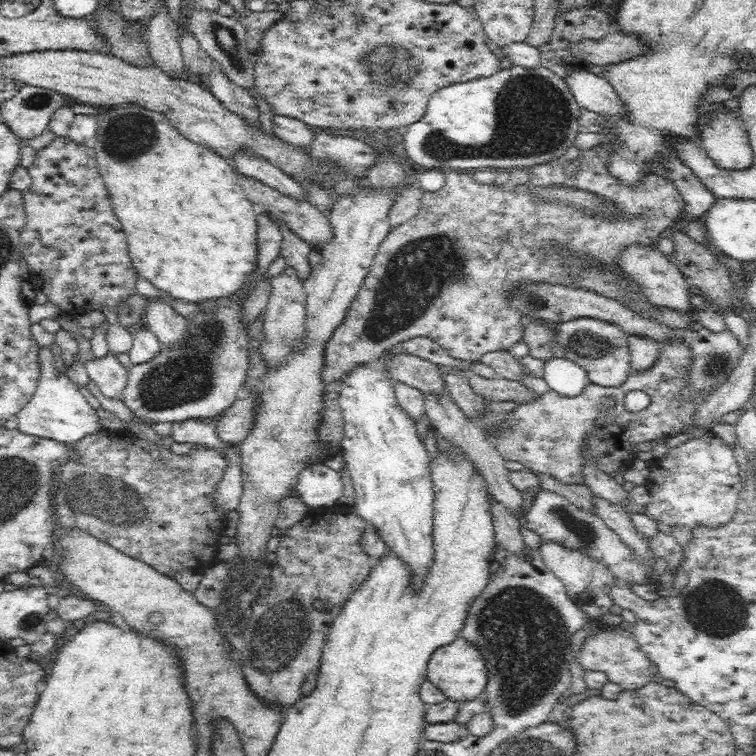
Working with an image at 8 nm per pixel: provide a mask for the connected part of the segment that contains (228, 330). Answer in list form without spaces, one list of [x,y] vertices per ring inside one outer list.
[[[247,296],[239,299],[218,299],[217,303],[200,301],[199,311],[188,321],[188,336],[183,343],[171,349],[161,350],[149,362],[129,368],[128,380],[122,400],[132,411],[133,418],[152,423],[178,422],[188,419],[210,420],[230,408],[237,399],[237,392],[246,380],[248,370],[248,330],[240,319],[240,310]]]

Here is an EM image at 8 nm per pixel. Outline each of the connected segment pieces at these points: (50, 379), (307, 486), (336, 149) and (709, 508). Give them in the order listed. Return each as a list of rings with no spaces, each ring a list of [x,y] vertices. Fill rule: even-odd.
[[[51,347],[39,348],[39,364],[43,366],[34,395],[16,414],[17,429],[26,434],[57,440],[70,445],[85,436],[102,431],[96,409],[94,409],[76,385],[64,372],[51,366],[53,352]]]
[[[316,462],[304,467],[300,472],[294,491],[298,492],[302,502],[306,503],[311,511],[315,511],[317,508],[336,504],[344,488],[340,472],[324,465],[324,462]]]
[[[330,133],[315,134],[314,141],[307,150],[314,159],[322,163],[330,159],[342,167],[342,174],[350,173],[357,178],[366,176],[366,170],[376,162],[377,157],[374,148],[362,140]]]
[[[712,431],[670,448],[662,458],[648,462],[648,467],[650,476],[644,485],[650,491],[651,501],[644,512],[654,520],[692,529],[696,526],[718,528],[734,518],[743,488],[740,466],[734,459],[732,447]]]

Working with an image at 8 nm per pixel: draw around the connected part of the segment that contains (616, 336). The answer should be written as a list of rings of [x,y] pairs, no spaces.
[[[580,317],[557,325],[557,342],[564,348],[565,358],[579,364],[590,383],[603,387],[620,386],[630,373],[630,347],[627,334],[614,323]]]

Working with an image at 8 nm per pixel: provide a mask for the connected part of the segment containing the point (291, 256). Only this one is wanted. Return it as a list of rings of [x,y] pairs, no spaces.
[[[280,222],[279,224],[283,234],[281,255],[285,258],[288,265],[296,269],[300,280],[307,279],[313,269],[308,263],[308,254],[311,251],[310,243],[294,234],[286,224]]]

